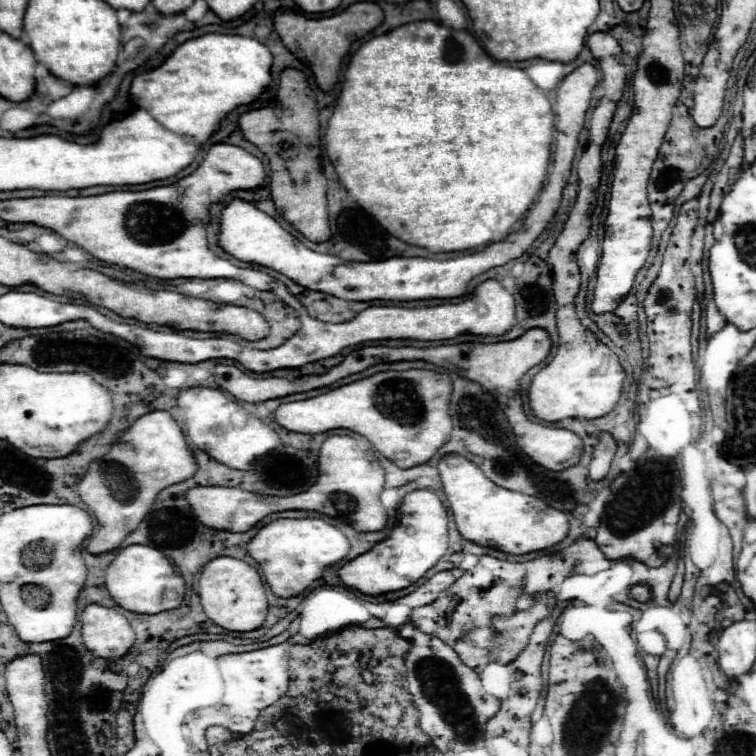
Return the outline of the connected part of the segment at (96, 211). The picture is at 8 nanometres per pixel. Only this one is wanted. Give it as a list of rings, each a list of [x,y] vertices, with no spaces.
[[[214,144],[202,164],[186,178],[170,186],[158,186],[150,190],[116,190],[102,196],[88,198],[68,198],[68,196],[44,196],[44,198],[28,198],[26,200],[26,224],[36,224],[42,228],[50,228],[60,234],[68,242],[84,248],[94,258],[105,264],[118,264],[124,268],[132,268],[136,272],[172,280],[172,278],[234,278],[256,290],[272,290],[276,292],[276,278],[256,268],[238,268],[230,260],[216,256],[208,248],[206,240],[206,222],[210,222],[210,204],[222,202],[234,190],[256,190],[262,186],[266,174],[262,162],[246,152],[244,148],[230,144]]]

